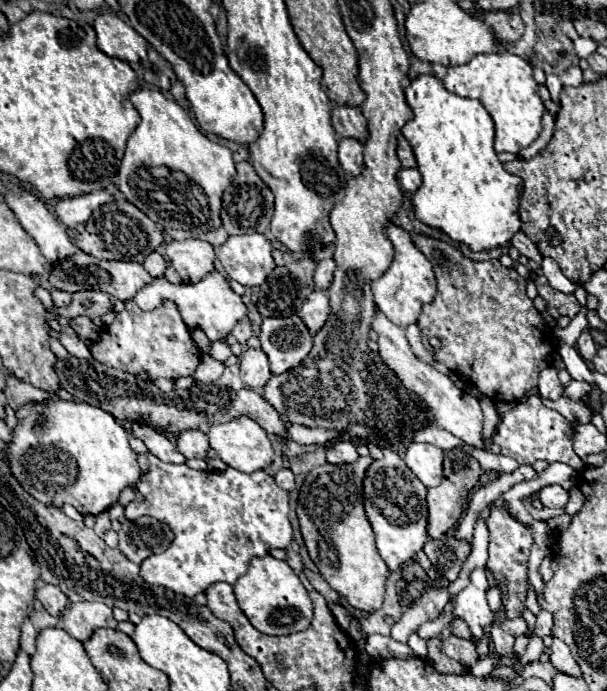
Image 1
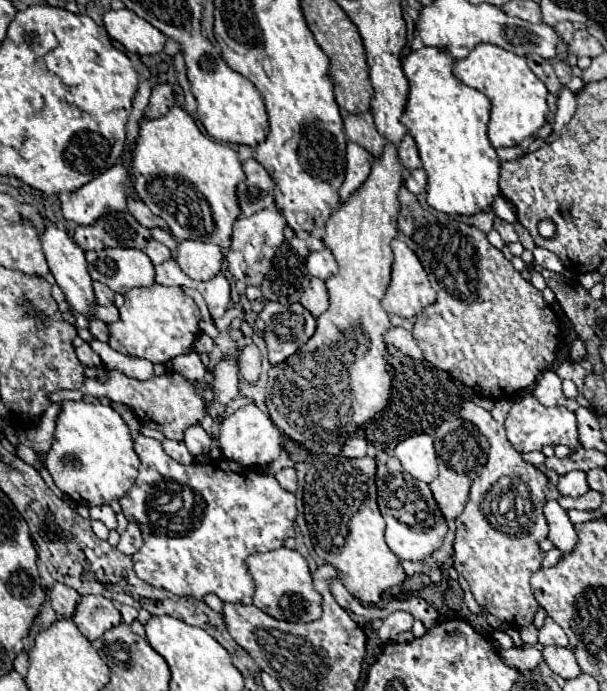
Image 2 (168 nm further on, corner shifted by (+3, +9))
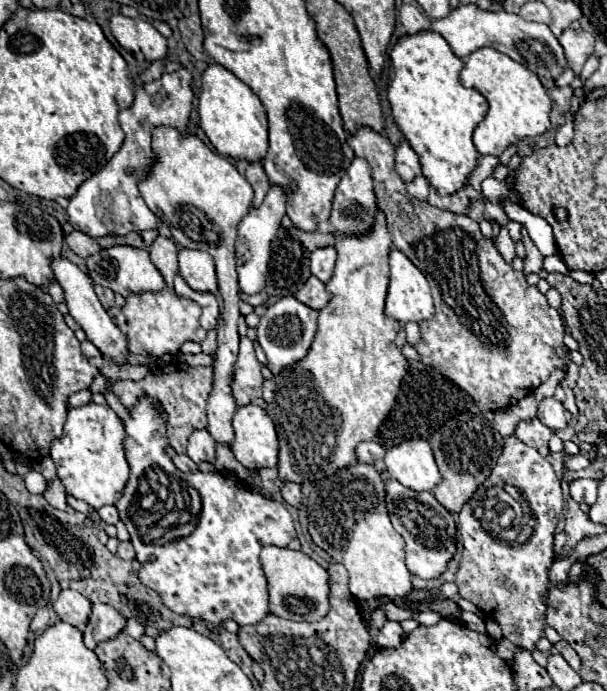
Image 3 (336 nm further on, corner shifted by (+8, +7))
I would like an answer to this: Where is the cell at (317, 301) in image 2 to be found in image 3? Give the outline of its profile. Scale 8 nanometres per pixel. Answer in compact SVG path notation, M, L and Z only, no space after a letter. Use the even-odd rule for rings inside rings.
M310 277L302 289L296 293L296 299L302 301L304 305L312 307L312 309L324 309L328 305L328 301L332 299L332 295L326 291L326 285L318 279L318 277Z

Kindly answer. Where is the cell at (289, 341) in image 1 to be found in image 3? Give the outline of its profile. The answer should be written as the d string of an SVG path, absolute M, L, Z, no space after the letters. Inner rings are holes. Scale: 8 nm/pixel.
M282 297L280 301L276 301L274 305L268 307L266 315L260 317L260 325L256 327L258 331L258 343L262 347L262 351L268 357L268 369L278 375L280 371L296 365L298 361L302 361L314 341L316 335L316 321L318 321L318 311L296 301L294 297Z

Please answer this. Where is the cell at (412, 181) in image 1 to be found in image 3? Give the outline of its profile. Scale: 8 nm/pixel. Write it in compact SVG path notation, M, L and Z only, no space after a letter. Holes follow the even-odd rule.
M416 177L416 179L410 181L406 187L408 187L408 193L410 193L412 197L416 197L418 201L426 201L426 197L428 197L428 187L430 187L430 183L428 183L426 177Z

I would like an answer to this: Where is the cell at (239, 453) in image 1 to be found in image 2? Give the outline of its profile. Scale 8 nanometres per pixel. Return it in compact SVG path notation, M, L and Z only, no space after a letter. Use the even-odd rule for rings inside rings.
M245 405L221 423L217 441L227 459L241 463L243 467L255 467L255 465L263 467L279 457L279 451L283 445L283 435L261 409L257 409L255 405Z

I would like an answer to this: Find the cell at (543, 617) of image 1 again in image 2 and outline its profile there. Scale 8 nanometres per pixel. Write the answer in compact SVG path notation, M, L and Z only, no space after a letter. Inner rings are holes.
M545 617L543 627L539 629L539 643L541 645L563 645L563 647L569 647L567 635L563 633L563 629L551 617Z

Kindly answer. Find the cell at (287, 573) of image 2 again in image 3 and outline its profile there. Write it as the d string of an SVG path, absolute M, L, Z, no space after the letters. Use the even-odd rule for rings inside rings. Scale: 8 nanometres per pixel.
M264 547L260 555L270 593L270 613L292 621L320 621L328 611L328 571L302 551Z

